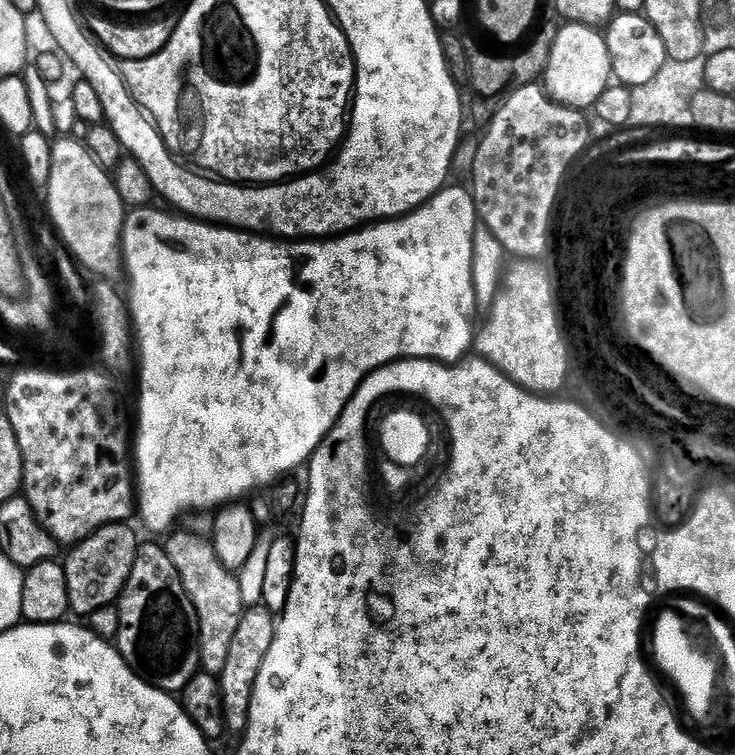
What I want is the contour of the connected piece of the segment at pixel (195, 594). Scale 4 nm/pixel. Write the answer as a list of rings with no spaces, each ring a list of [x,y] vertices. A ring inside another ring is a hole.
[[[176,530],[167,537],[166,549],[174,568],[180,575],[185,594],[194,613],[194,632],[200,635],[200,665],[203,671],[218,674],[226,662],[227,647],[231,635],[242,615],[242,603],[238,590],[238,579],[216,558],[216,551],[207,539],[192,532]]]

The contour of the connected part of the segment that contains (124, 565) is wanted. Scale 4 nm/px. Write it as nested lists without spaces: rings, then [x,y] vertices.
[[[127,523],[107,524],[94,534],[80,541],[71,549],[68,560],[63,561],[66,574],[66,594],[68,607],[80,618],[87,618],[92,611],[101,610],[108,605],[115,605],[124,589],[130,570],[134,564],[138,541],[136,532],[127,528]]]

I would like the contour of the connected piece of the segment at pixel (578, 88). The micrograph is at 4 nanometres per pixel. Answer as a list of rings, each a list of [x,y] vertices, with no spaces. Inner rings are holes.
[[[568,22],[563,26],[565,28],[561,27],[552,40],[542,82],[550,82],[547,91],[559,104],[588,110],[596,105],[599,96],[609,88],[613,79],[608,41],[597,29],[587,24]]]

